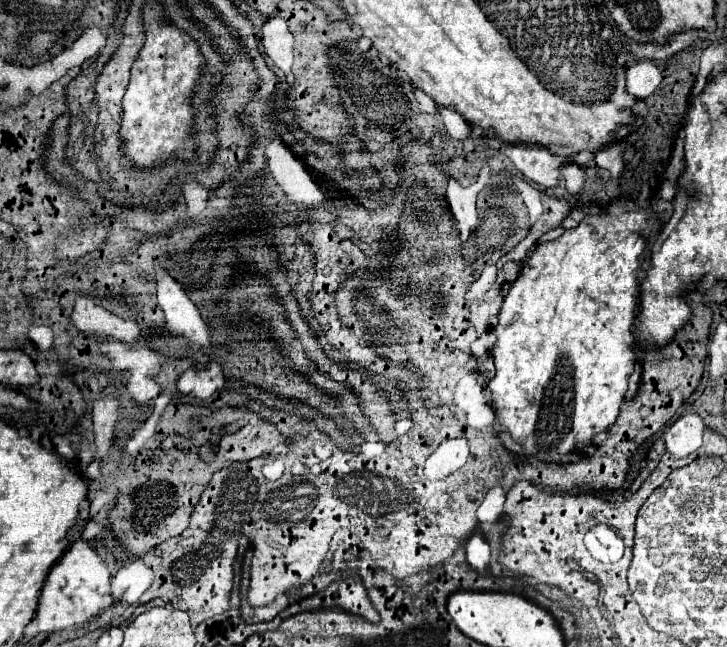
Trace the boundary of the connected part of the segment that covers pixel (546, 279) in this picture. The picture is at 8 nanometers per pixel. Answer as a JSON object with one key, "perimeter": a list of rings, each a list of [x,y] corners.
{"perimeter":[[[617,198],[611,202],[609,210],[599,214],[599,216],[585,216],[585,220],[571,230],[565,230],[561,238],[553,240],[553,242],[543,242],[535,248],[535,252],[531,254],[531,258],[527,260],[527,264],[523,266],[523,272],[519,274],[519,278],[511,284],[511,290],[505,296],[501,314],[499,314],[499,324],[495,328],[497,334],[497,342],[493,346],[493,360],[495,360],[495,368],[497,368],[497,376],[487,384],[489,390],[493,392],[493,402],[495,402],[495,410],[497,410],[497,418],[499,424],[511,434],[511,438],[523,446],[523,452],[533,456],[535,460],[549,464],[555,462],[557,456],[565,456],[577,450],[579,444],[589,446],[591,438],[595,434],[607,432],[609,426],[615,422],[619,408],[625,400],[625,392],[627,392],[627,380],[633,372],[631,364],[631,354],[633,352],[633,344],[635,338],[631,334],[631,326],[633,326],[633,310],[635,310],[635,302],[639,298],[639,284],[637,284],[637,270],[645,258],[647,252],[647,236],[653,228],[659,226],[659,220],[651,218],[651,210],[647,208],[639,208],[633,200],[627,198]]]}

